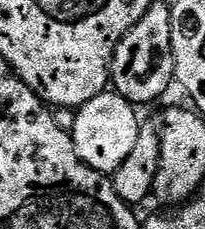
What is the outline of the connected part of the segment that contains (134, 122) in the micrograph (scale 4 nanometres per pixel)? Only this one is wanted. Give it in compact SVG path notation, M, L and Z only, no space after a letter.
M106 89L103 94L91 97L82 107L76 108L71 126L71 134L75 141L75 149L79 157L96 171L112 173L118 171L127 161L131 149L135 149L135 141L139 141L142 120L137 120L138 108L112 89Z

